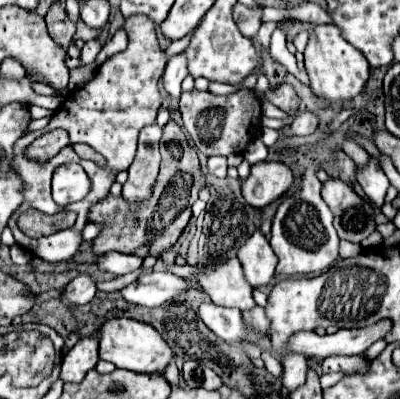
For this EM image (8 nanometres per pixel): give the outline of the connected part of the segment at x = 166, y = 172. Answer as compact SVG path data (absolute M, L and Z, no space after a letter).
M164 127L160 139L160 153L162 165L156 191L152 193L152 199L144 203L144 207L140 207L140 215L128 215L128 203L122 203L122 197L106 197L96 207L92 207L88 219L106 225L106 229L94 239L94 251L98 255L108 251L134 253L140 257L158 255L170 249L178 241L184 227L188 225L188 219L192 215L190 207L198 199L198 191L204 185L198 155L188 145L180 127Z

